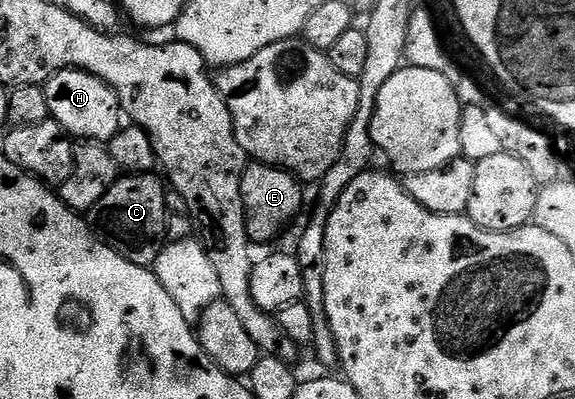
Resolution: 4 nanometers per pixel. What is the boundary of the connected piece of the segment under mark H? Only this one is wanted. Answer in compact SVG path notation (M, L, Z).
M61 70L43 87L49 118L63 127L66 134L93 144L108 144L123 128L123 115L117 93L103 80L82 70Z

